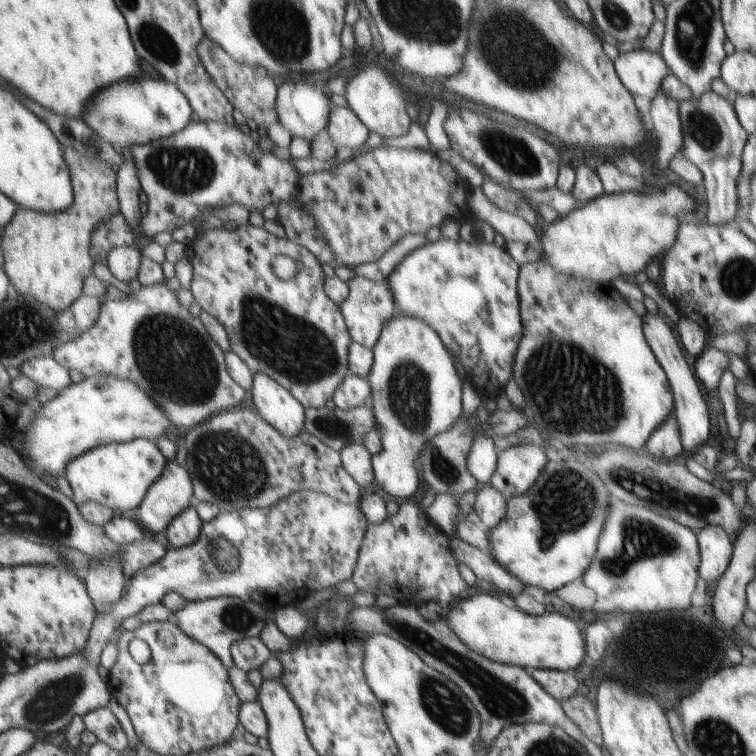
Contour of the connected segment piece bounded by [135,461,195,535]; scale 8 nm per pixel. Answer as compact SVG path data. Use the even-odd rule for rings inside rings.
M170 461L164 474L149 488L135 517L147 534L154 535L164 532L175 516L194 503L193 484L186 466Z

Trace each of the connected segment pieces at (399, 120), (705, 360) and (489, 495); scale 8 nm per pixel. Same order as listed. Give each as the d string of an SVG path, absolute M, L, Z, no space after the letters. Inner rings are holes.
M364 64L360 72L346 84L345 97L348 106L369 128L370 133L379 134L382 138L389 136L404 136L410 124L406 114L406 100L404 92L392 80L392 76L378 64Z
M707 346L702 354L695 359L694 368L698 380L701 380L703 387L707 388L707 393L718 388L720 376L728 368L728 355L729 353L719 348Z
M490 484L481 485L476 492L475 511L482 525L489 530L508 514L508 499Z

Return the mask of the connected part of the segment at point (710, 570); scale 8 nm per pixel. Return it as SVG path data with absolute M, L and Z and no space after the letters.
M708 525L697 532L702 555L701 575L714 582L726 572L733 557L733 535L722 525Z

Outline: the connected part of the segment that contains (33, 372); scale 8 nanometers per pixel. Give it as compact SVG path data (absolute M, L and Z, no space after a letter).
M40 357L21 364L22 374L36 382L38 386L65 391L73 383L71 370L53 357Z

